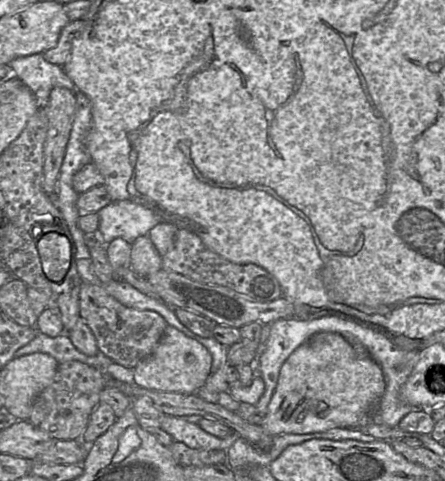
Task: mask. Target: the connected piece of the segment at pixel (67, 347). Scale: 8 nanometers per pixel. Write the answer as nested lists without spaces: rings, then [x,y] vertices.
[[[37,332],[37,335],[30,343],[16,351],[14,358],[38,352],[49,354],[59,364],[72,360],[83,363],[88,362],[87,355],[79,352],[65,332],[56,337]]]

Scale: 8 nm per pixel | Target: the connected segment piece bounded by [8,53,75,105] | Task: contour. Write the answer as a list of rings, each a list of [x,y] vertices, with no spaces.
[[[42,53],[21,56],[9,64],[10,74],[18,77],[34,94],[39,103],[46,103],[55,87],[65,87],[73,92],[74,83],[62,66],[45,60]]]

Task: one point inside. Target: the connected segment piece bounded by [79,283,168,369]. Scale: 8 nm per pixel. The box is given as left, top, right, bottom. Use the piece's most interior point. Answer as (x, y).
(127, 336)

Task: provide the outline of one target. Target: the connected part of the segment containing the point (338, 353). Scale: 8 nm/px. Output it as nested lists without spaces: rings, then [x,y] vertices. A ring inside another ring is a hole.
[[[319,332],[282,365],[261,427],[273,437],[363,427],[377,421],[385,388],[382,369],[370,355],[361,356],[340,333]]]

